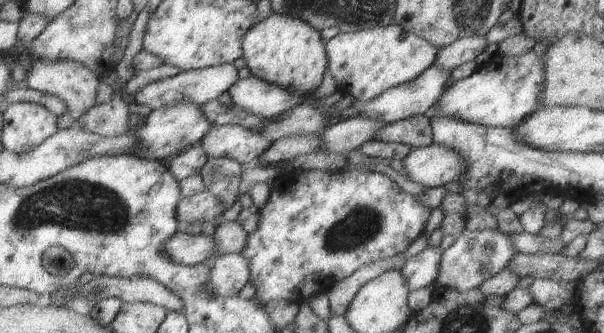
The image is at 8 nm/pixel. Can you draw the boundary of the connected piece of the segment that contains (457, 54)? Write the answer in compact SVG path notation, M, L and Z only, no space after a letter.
M471 36L470 38L458 39L451 45L439 49L434 64L452 71L464 63L476 60L476 57L487 46L488 41L486 41L485 36Z

